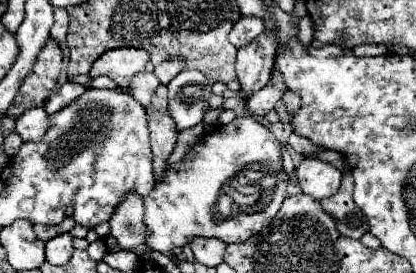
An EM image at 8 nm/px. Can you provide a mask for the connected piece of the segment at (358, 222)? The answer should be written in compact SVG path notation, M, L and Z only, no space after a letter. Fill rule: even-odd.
M344 173L338 193L320 201L320 205L328 215L340 221L340 233L352 239L360 239L362 233L368 231L368 221L362 215L362 211L356 207L352 199L352 189L354 189L354 177L352 173Z

